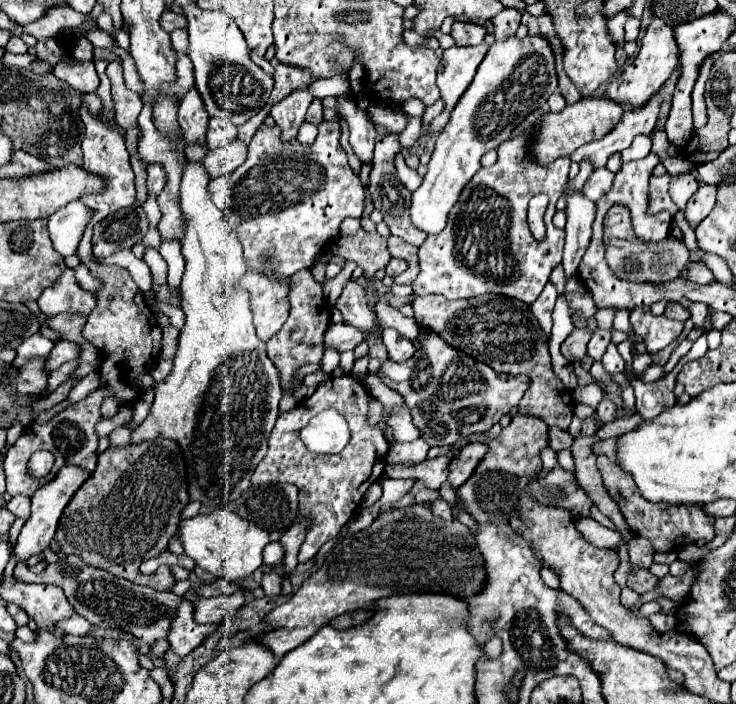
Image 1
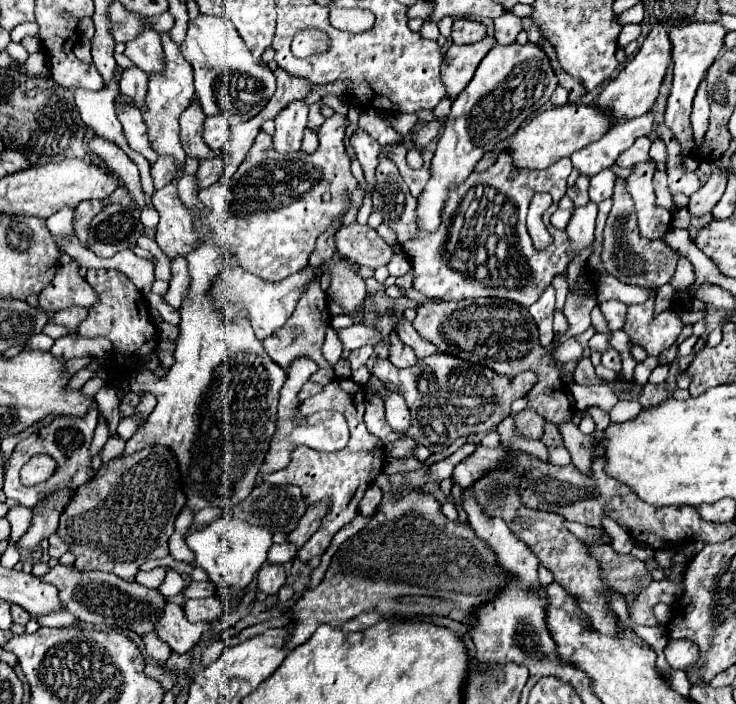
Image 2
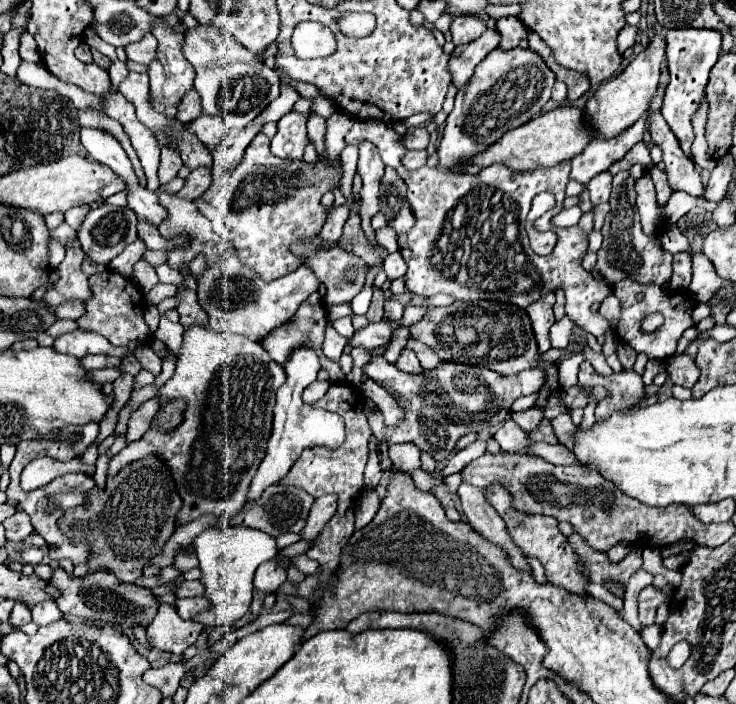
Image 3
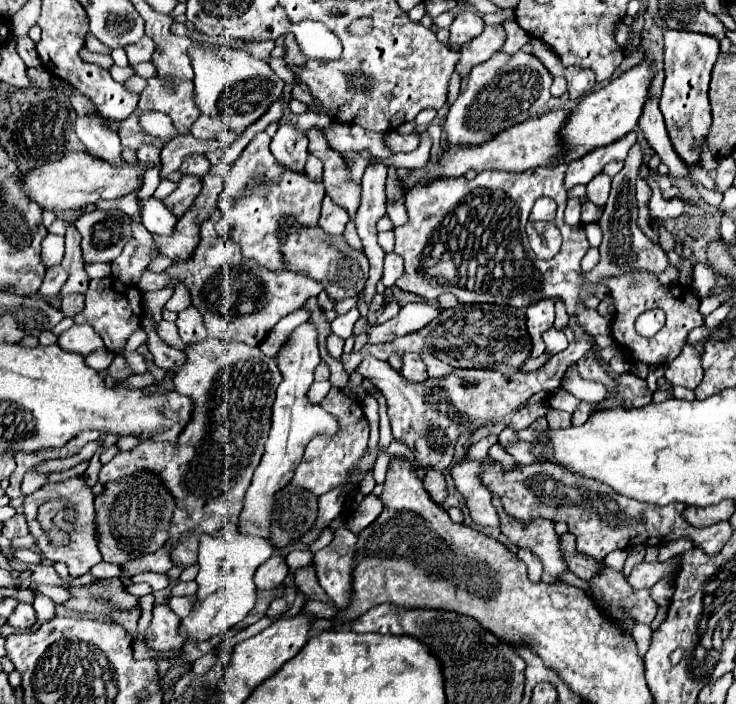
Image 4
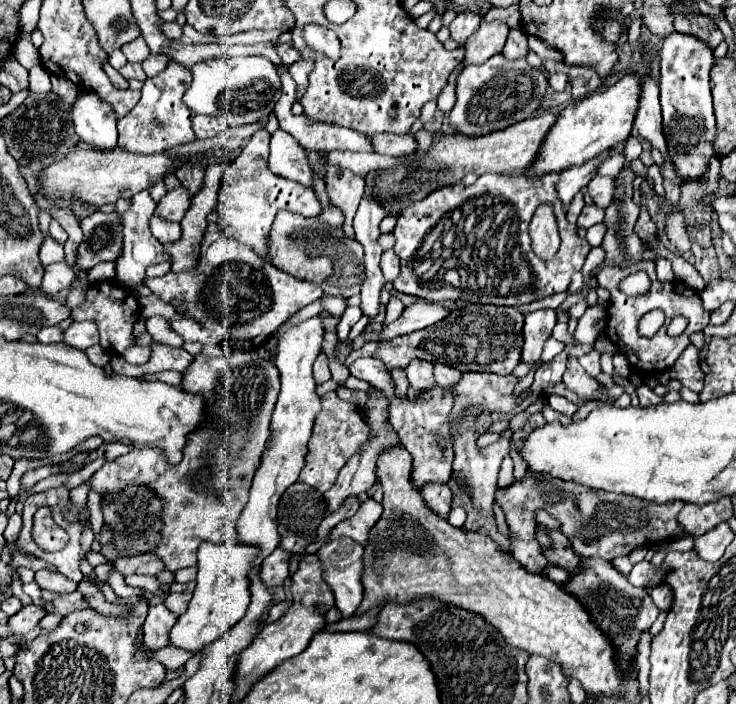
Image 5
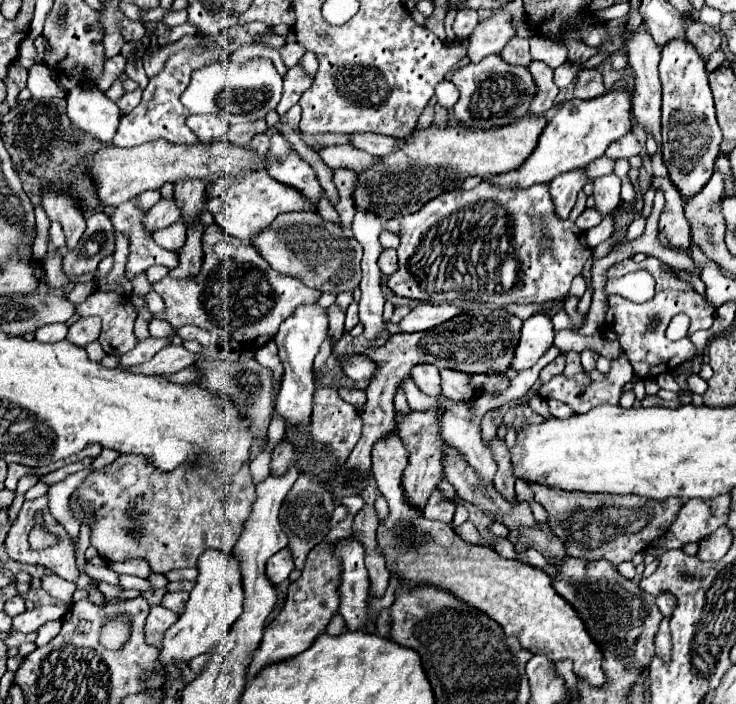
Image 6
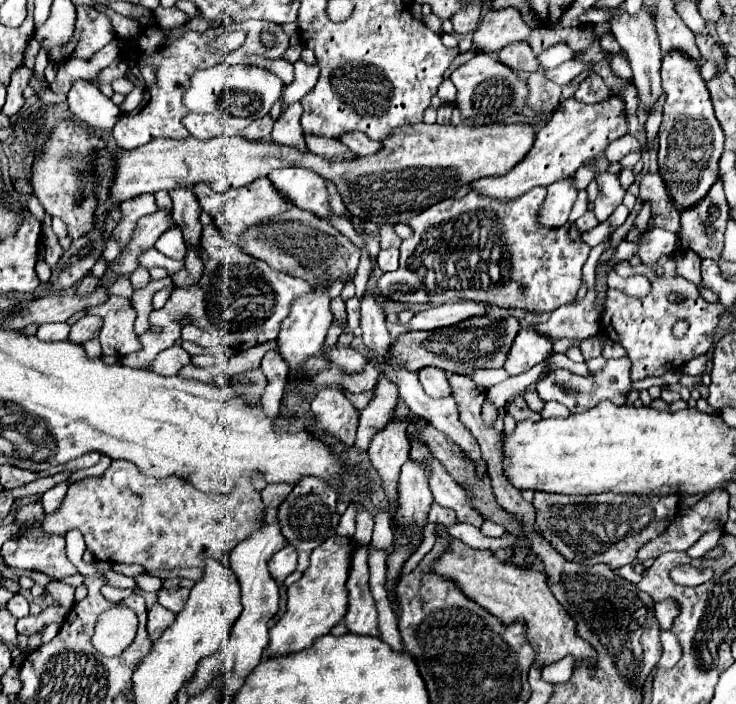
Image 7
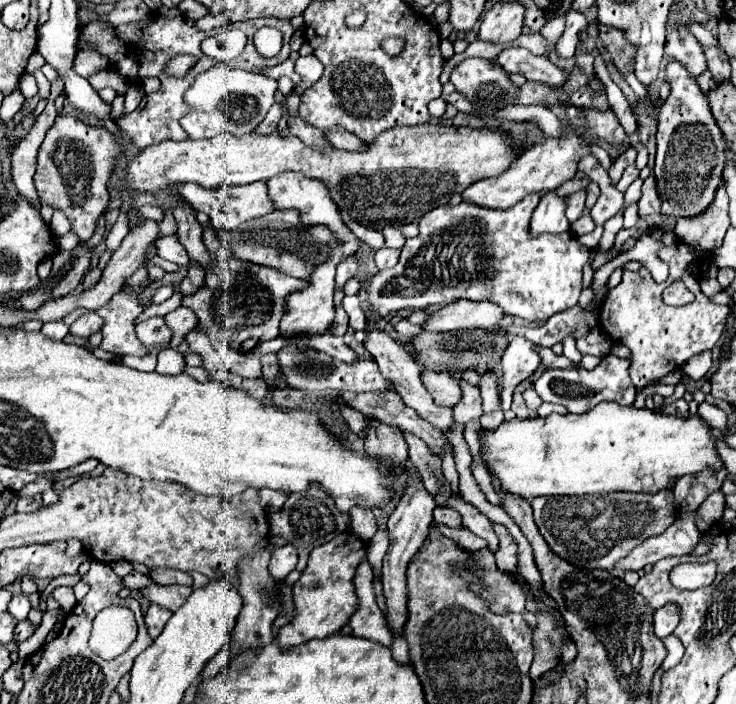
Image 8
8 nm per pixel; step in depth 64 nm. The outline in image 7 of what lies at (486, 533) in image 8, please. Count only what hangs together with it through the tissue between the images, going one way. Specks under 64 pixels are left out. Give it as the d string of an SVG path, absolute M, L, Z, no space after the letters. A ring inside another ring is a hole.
M412 444L410 458L414 460L428 460L428 472L430 472L430 490L434 494L434 500L440 506L452 508L456 512L458 522L470 522L474 526L482 526L484 518L472 508L468 502L464 490L448 476L444 466L424 448L424 444Z

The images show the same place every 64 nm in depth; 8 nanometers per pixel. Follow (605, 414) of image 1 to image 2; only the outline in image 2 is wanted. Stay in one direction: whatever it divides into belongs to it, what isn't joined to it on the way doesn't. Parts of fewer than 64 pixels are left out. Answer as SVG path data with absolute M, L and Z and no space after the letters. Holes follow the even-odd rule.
M570 384L568 386L568 396L570 396L572 406L576 410L584 410L586 406L598 406L604 412L610 412L614 408L614 404L618 402L616 394L606 384L598 384L598 386Z

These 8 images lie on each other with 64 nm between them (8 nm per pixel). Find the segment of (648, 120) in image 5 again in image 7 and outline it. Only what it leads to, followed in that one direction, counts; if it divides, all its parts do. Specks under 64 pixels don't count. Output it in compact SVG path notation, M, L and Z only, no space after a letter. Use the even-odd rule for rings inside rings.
M640 8L640 12L636 12L636 14L628 14L624 10L616 12L610 16L610 24L612 24L612 34L614 34L616 42L628 54L628 62L630 62L630 68L634 74L634 86L638 90L638 108L652 114L658 104L658 98L662 96L662 86L660 86L662 50L658 44L654 22L652 22L652 8Z

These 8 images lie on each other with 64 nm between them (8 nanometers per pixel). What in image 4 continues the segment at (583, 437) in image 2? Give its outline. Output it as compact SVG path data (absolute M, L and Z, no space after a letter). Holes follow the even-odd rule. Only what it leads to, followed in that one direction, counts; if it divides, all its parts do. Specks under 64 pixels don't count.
M550 410L550 412L546 412L546 420L548 420L548 424L550 424L552 430L562 430L562 428L568 428L568 426L570 426L568 412Z

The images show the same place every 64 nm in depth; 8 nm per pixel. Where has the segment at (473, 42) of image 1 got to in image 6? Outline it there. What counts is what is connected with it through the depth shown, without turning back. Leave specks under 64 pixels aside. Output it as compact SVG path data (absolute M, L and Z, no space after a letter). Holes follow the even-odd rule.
M464 8L458 12L456 20L454 20L454 34L456 34L456 40L464 42L468 40L468 36L474 32L474 28L478 26L478 12L476 10L470 10L470 8Z

